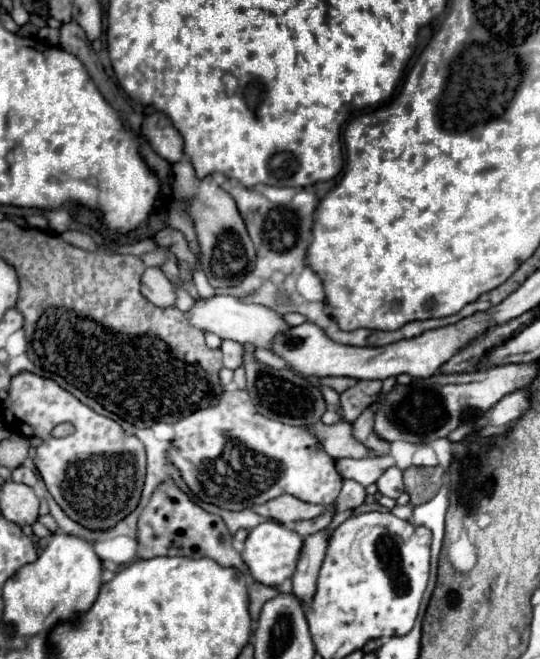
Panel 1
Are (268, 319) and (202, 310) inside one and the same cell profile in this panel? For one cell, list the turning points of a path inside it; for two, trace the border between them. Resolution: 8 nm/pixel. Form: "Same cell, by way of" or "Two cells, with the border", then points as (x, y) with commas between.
Same cell, by way of (235, 319)

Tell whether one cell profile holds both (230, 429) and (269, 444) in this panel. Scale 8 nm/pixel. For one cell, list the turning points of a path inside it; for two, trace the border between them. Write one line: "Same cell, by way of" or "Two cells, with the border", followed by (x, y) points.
Same cell, by way of (250, 436)

